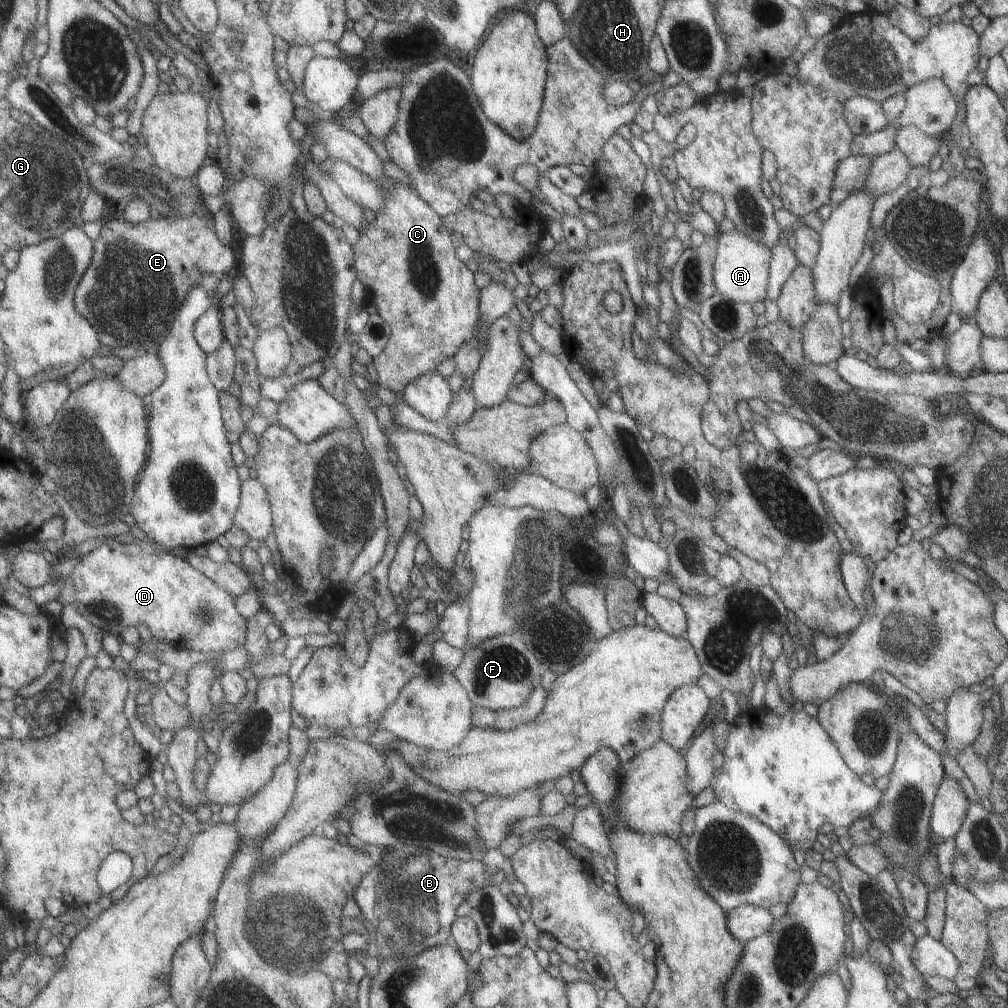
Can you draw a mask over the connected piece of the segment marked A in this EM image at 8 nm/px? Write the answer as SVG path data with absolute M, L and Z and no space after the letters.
M738 230L729 233L719 232L717 236L717 250L713 264L713 285L715 292L729 299L750 303L764 301L767 298L767 284L769 281L769 264L773 257L773 250Z

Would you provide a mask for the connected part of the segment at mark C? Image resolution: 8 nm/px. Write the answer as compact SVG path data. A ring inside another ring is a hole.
M402 182L393 192L385 190L385 195L385 210L378 213L376 220L362 230L360 240L354 246L359 280L368 286L373 304L393 328L388 348L375 357L374 364L379 370L378 384L402 394L423 374L436 371L444 360L456 356L467 342L474 341L475 346L478 345L483 352L491 325L482 320L481 304L478 304L481 290L474 284L474 272L458 258L452 233L446 228L444 217L414 187Z

